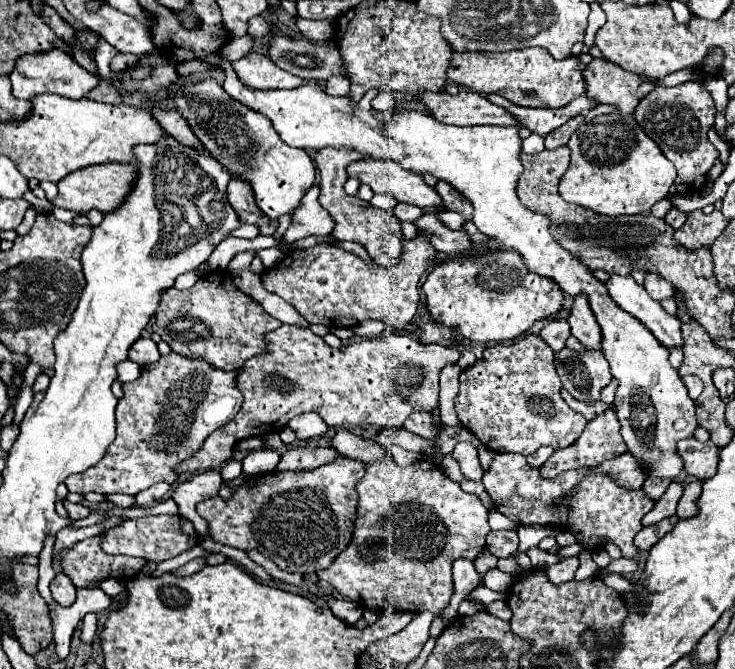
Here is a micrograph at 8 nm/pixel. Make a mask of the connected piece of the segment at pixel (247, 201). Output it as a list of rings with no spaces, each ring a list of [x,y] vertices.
[[[230,173],[226,193],[228,193],[230,205],[234,207],[234,211],[238,213],[242,223],[258,225],[262,235],[274,235],[278,221],[272,221],[270,217],[264,217],[264,213],[260,213],[260,207],[256,205],[254,197],[252,197],[252,187],[246,181],[240,181],[240,177],[232,177],[232,173]]]

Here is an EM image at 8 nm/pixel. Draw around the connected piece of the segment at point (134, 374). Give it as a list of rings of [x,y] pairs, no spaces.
[[[122,361],[122,363],[118,363],[118,381],[134,381],[134,379],[138,379],[140,377],[140,365],[136,365],[136,363],[132,363],[132,361]]]

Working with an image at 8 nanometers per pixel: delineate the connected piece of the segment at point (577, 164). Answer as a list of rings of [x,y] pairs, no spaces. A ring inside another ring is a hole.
[[[614,113],[594,117],[592,123],[584,123],[570,137],[568,147],[572,151],[572,163],[560,179],[560,195],[564,201],[600,215],[616,217],[650,211],[654,203],[668,197],[668,189],[676,179],[676,167],[646,137],[634,115]]]

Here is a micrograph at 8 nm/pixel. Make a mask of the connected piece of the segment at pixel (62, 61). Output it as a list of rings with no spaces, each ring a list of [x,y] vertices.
[[[50,49],[44,53],[20,55],[20,59],[16,59],[14,71],[10,73],[10,83],[12,95],[16,99],[28,101],[40,93],[56,93],[68,99],[82,99],[90,89],[94,89],[100,83],[100,79],[90,75],[86,69],[80,69],[80,65],[76,65],[76,61],[72,61],[72,57],[62,49]]]

